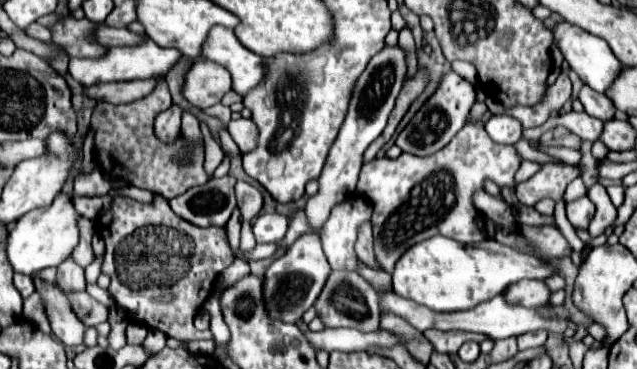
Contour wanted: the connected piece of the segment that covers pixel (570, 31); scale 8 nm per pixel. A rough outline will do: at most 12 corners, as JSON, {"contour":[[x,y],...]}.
{"contour":[[567,21],[553,25],[563,59],[603,93],[621,69],[603,39]]}

